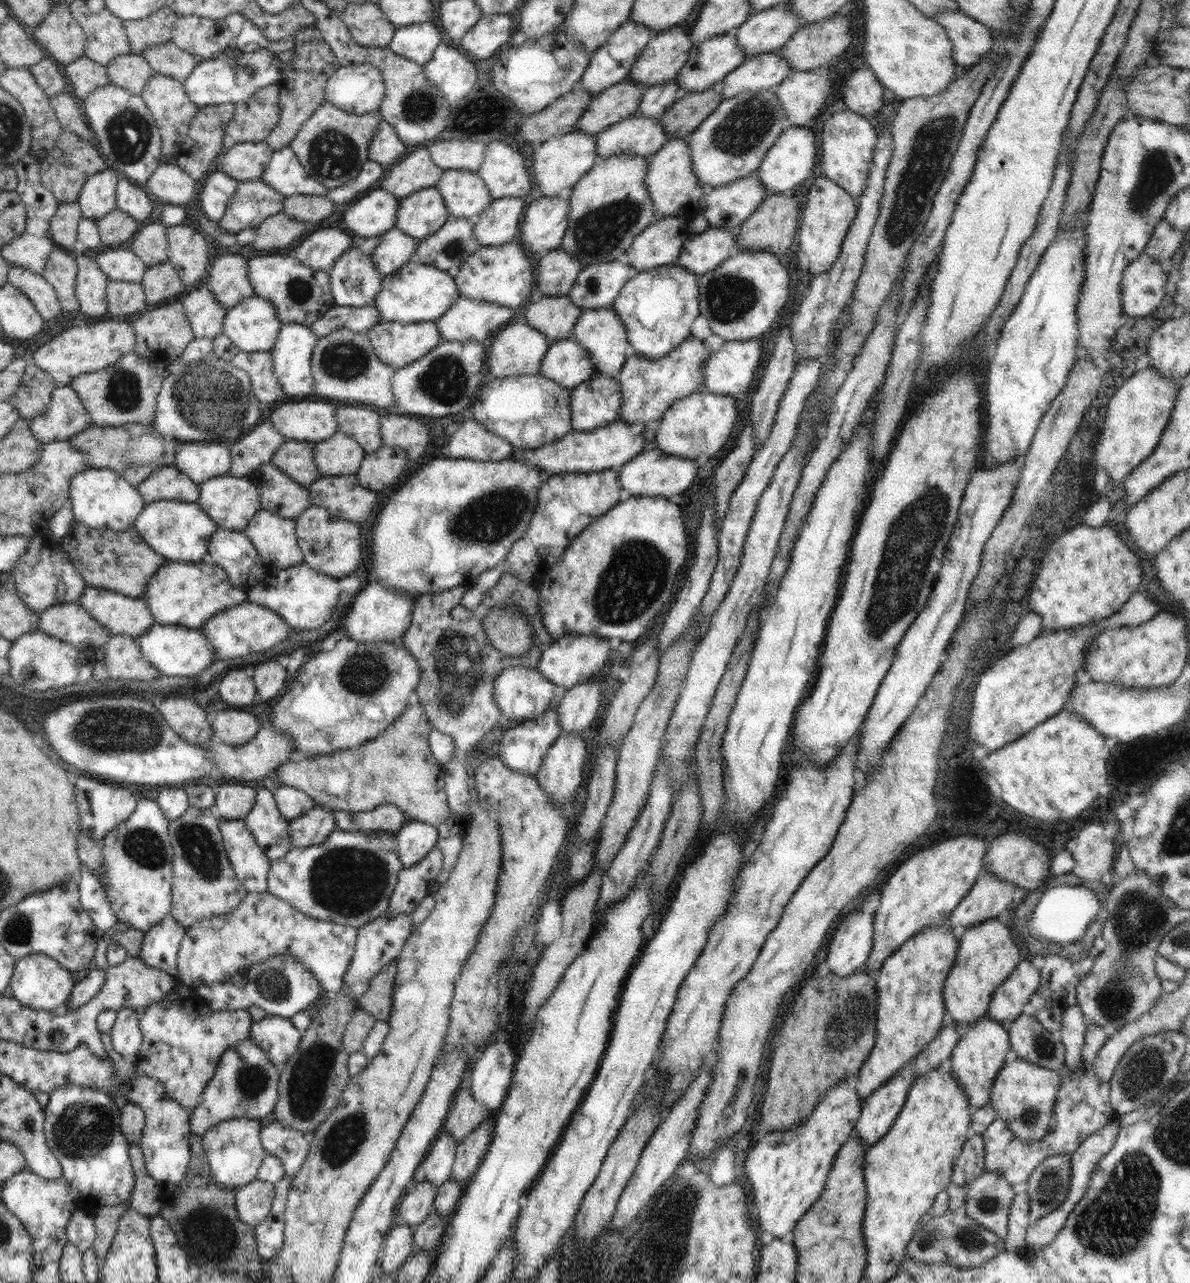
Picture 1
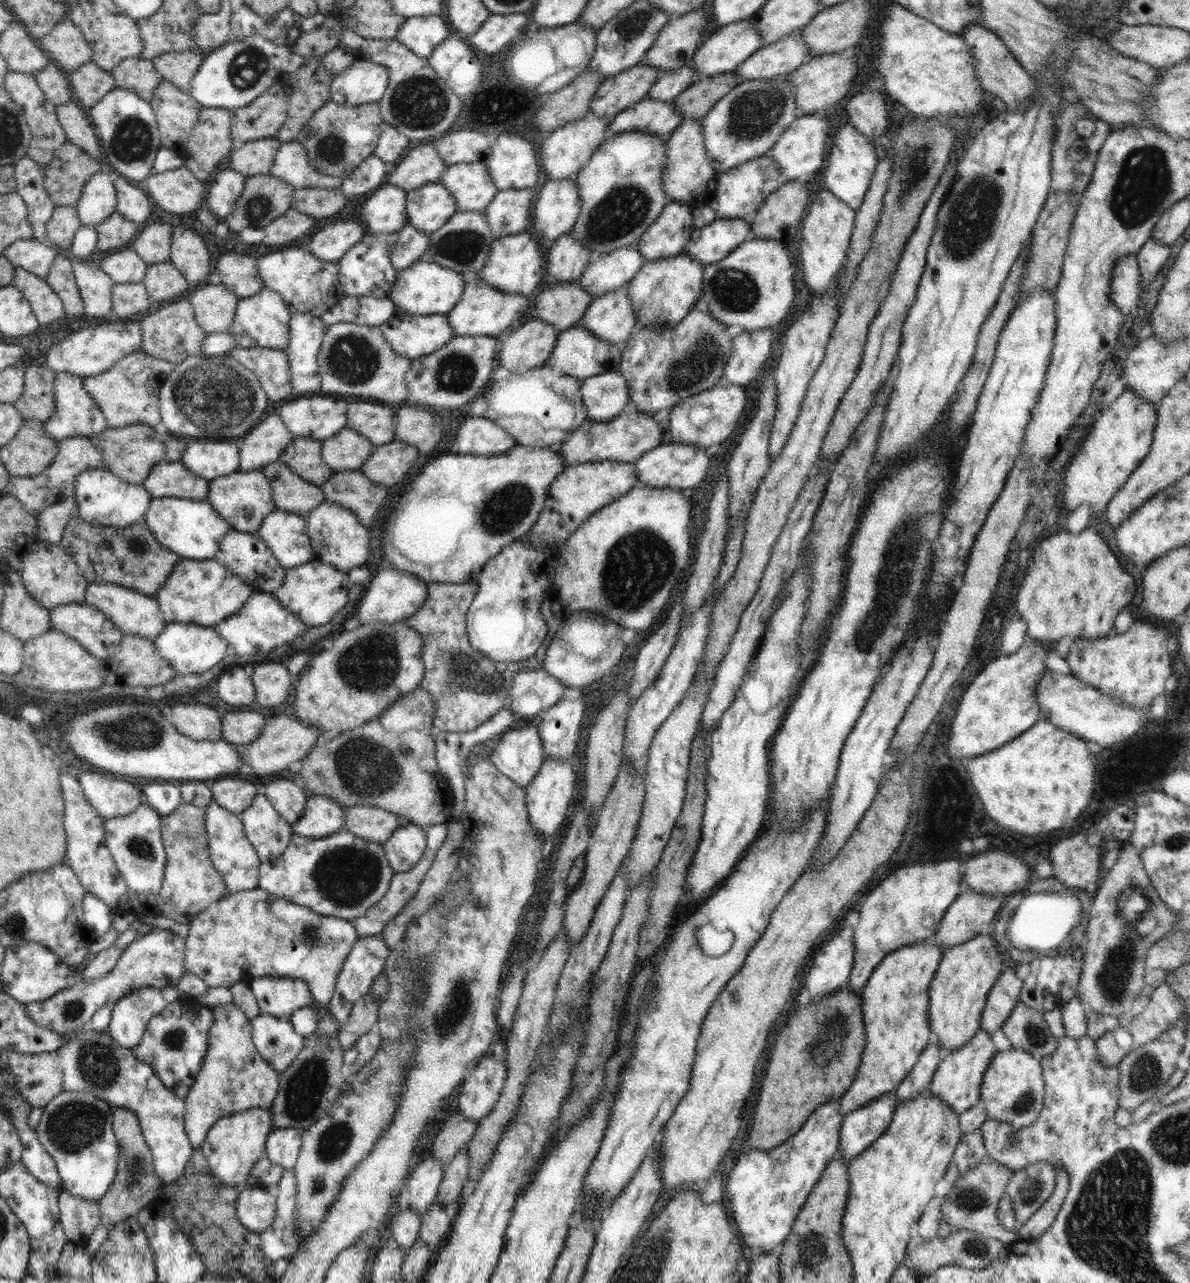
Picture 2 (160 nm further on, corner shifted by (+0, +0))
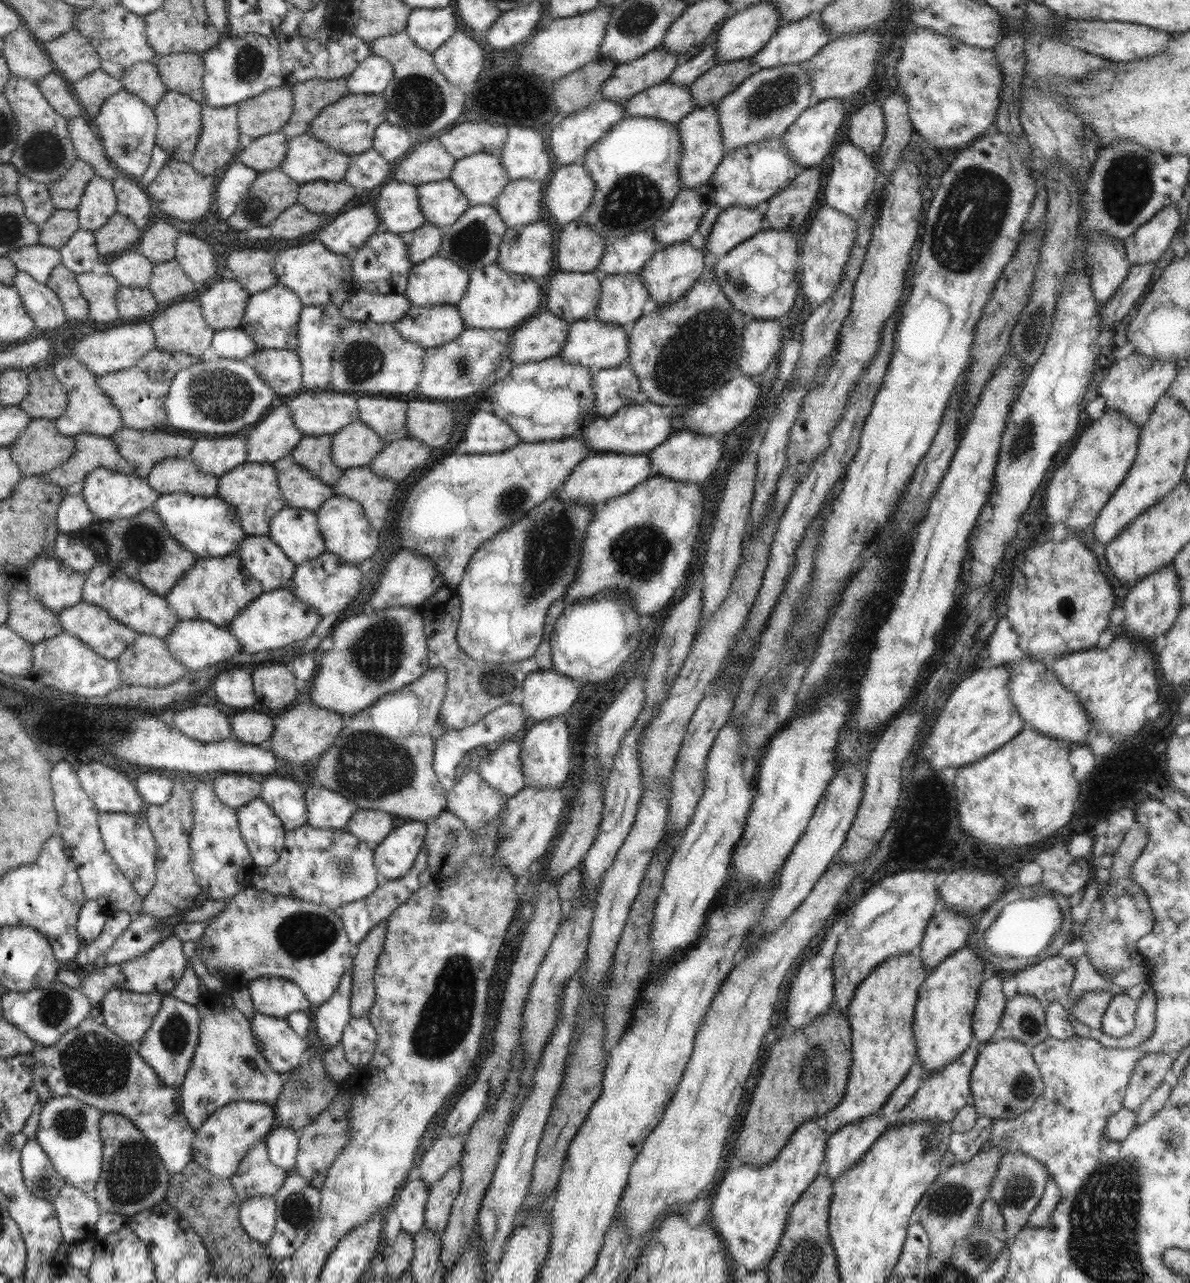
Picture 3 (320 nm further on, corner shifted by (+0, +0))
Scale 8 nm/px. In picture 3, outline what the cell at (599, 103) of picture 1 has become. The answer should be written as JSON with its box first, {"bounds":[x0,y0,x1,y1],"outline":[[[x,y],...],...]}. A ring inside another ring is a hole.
{"bounds":[599,48,678,102],"outline":[[[656,48],[640,58],[620,63],[601,88],[599,98],[625,102],[635,94],[668,80],[678,64],[678,55]]]}

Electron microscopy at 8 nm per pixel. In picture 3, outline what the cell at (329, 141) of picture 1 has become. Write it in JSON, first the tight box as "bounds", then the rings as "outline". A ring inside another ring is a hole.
{"bounds":[308,94,386,156],"outline":[[[347,94],[326,108],[311,121],[308,133],[319,141],[326,143],[332,150],[352,156],[372,149],[375,130],[379,124],[386,122],[386,103],[380,94]]]}

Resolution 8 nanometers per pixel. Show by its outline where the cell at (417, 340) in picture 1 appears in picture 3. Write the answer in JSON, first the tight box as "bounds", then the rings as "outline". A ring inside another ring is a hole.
{"bounds":[392,306,465,350],"outline":[[[411,306],[400,320],[392,322],[394,330],[412,344],[426,350],[440,347],[455,340],[464,330],[465,322],[456,306]]]}

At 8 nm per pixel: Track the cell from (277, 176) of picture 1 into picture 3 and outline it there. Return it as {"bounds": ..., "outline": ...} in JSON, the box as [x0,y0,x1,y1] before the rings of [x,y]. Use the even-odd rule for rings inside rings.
{"bounds":[279,132,350,185],"outline":[[[306,132],[289,139],[287,153],[279,169],[299,185],[320,179],[340,182],[345,177],[349,162],[350,156],[332,150]]]}

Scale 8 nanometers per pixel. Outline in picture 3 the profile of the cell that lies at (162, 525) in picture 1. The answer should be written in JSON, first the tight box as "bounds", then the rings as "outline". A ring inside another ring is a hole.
{"bounds":[152,493,247,559],"outline":[[[166,493],[159,495],[152,509],[162,519],[170,534],[200,559],[236,553],[247,536],[234,506],[216,495],[201,497],[186,493]]]}

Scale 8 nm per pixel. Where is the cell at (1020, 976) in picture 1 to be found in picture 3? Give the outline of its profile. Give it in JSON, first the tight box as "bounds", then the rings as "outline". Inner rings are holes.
{"bounds":[972,978,1007,1043],"outline":[[[988,978],[979,986],[975,1011],[972,1015],[975,1043],[991,1041],[1000,1026],[999,1022],[1007,1001],[1002,992],[1003,981],[1000,978]]]}

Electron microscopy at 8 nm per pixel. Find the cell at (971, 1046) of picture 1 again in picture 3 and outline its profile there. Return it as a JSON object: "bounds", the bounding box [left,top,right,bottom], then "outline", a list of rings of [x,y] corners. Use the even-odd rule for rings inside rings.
{"bounds":[891,1043,981,1126],"outline":[[[974,1043],[954,1063],[928,1073],[925,1081],[914,1094],[912,1102],[906,1103],[906,1106],[898,1113],[897,1121],[891,1126],[903,1124],[903,1122],[916,1122],[919,1119],[951,1121],[961,1108],[971,1103],[970,1075],[980,1047],[981,1044]]]}

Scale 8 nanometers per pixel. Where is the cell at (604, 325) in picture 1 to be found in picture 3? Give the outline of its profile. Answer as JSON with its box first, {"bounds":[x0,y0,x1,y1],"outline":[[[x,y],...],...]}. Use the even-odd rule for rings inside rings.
{"bounds":[597,273,650,329],"outline":[[[640,273],[610,274],[600,277],[601,292],[597,318],[605,323],[616,323],[629,329],[643,315],[644,306],[650,300]]]}

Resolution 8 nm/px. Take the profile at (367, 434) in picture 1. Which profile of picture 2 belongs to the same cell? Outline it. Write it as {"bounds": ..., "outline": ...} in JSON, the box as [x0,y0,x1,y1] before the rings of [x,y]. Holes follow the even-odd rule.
{"bounds":[346,402,396,446],"outline":[[[352,402],[346,410],[347,426],[366,437],[374,446],[388,444],[396,440],[396,412],[386,404]]]}

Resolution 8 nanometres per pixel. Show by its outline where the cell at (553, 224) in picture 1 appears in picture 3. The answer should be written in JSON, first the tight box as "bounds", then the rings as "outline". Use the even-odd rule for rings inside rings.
{"bounds":[543,163,596,229],"outline":[[[580,163],[555,165],[553,173],[543,202],[550,218],[560,224],[560,229],[589,209],[596,185],[586,167]]]}

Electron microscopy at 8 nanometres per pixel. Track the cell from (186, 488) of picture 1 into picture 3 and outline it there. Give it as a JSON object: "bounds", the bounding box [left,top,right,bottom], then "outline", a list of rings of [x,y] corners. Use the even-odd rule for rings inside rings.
{"bounds":[145,456,217,497],"outline":[[[190,456],[164,459],[153,466],[145,481],[159,495],[166,493],[186,493],[201,497],[217,494],[216,475],[202,472]]]}

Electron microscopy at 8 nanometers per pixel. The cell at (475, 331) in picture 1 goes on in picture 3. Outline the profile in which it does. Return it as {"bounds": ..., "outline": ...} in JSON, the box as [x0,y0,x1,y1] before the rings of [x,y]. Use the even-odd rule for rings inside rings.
{"bounds":[456,266,540,330],"outline":[[[482,266],[477,270],[469,271],[469,282],[462,301],[456,306],[465,322],[465,328],[514,330],[522,325],[532,314],[540,308],[540,289],[530,278],[522,278],[520,274],[508,274],[496,266]]]}

